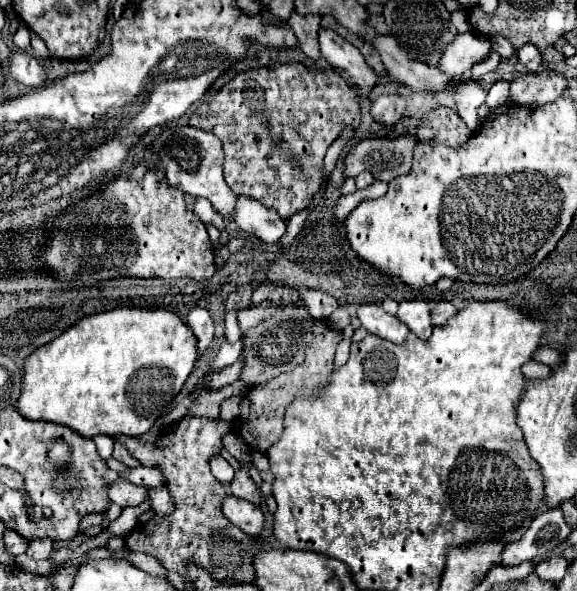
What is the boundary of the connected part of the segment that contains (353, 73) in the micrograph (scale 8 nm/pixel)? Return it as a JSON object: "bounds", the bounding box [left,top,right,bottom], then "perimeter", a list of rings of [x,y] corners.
{"bounds":[318,29,380,105],"perimeter":[[[320,29],[318,35],[324,61],[330,63],[334,69],[342,69],[348,75],[350,85],[360,91],[358,93],[360,105],[368,101],[368,95],[380,83],[380,77],[366,65],[362,53],[350,41],[340,37],[336,31]]]}

